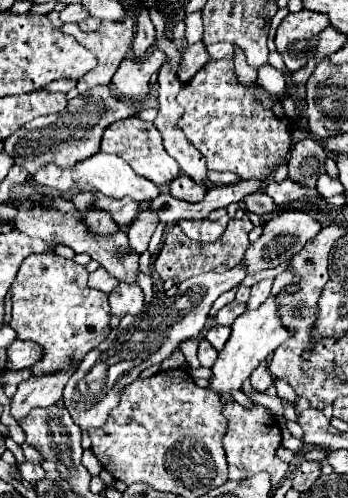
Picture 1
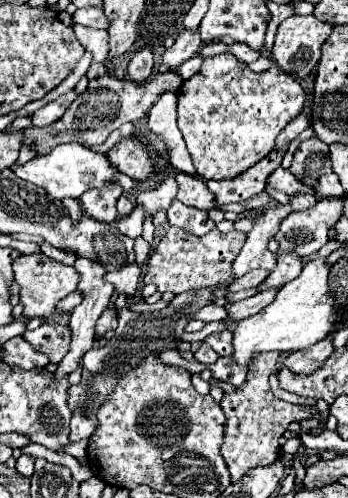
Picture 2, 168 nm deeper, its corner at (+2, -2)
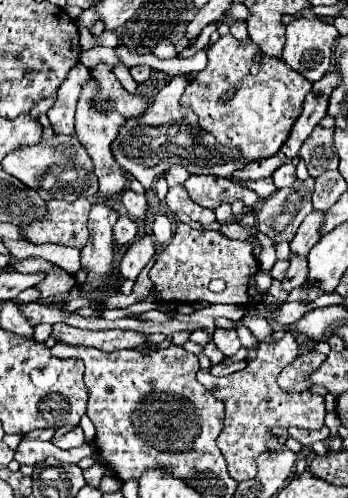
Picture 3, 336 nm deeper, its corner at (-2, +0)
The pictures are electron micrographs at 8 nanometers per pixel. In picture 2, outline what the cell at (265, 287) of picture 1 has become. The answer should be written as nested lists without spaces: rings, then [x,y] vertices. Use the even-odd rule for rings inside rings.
[[[284,253],[284,257],[278,259],[276,269],[266,277],[264,283],[258,285],[258,291],[266,291],[266,289],[280,289],[282,285],[286,285],[288,281],[296,279],[302,271],[302,259],[296,257],[296,253]]]

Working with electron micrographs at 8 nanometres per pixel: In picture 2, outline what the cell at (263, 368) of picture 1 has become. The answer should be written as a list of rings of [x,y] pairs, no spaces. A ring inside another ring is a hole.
[[[258,353],[254,357],[254,363],[248,369],[246,383],[238,387],[234,393],[224,393],[224,399],[220,401],[220,407],[226,415],[224,425],[224,445],[222,445],[222,457],[228,465],[232,481],[240,481],[240,477],[254,469],[254,467],[266,467],[272,465],[280,455],[280,437],[284,435],[288,423],[292,421],[304,421],[308,419],[316,407],[304,407],[304,405],[292,405],[272,395],[268,377],[278,367],[280,353]]]

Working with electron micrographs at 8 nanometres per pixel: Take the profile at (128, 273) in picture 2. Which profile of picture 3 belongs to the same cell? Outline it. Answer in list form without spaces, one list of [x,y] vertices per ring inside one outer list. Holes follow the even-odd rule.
[[[144,235],[144,237],[138,237],[136,241],[132,241],[122,255],[120,275],[124,279],[134,281],[140,275],[140,271],[144,269],[144,265],[152,259],[156,249],[158,247],[156,247],[156,241],[152,239],[152,235]]]

